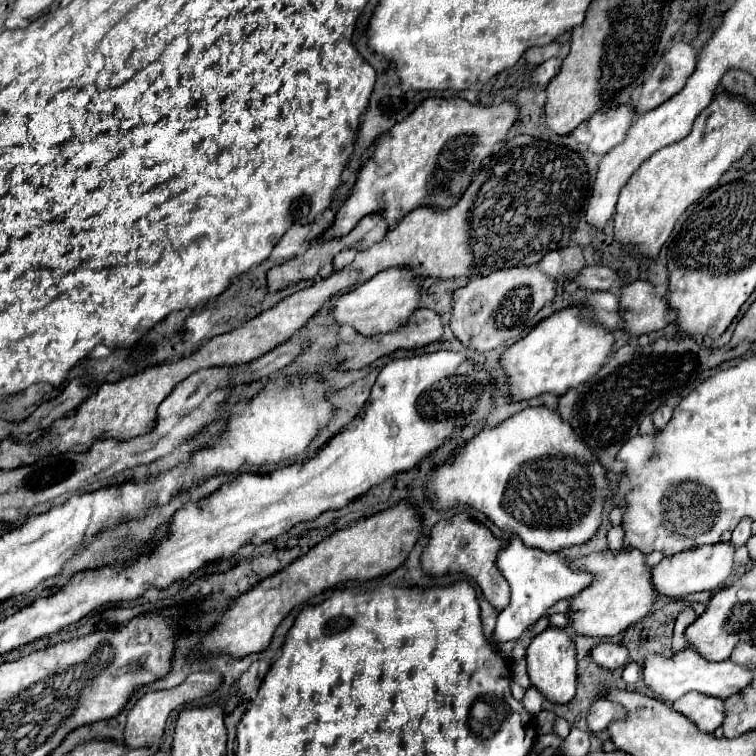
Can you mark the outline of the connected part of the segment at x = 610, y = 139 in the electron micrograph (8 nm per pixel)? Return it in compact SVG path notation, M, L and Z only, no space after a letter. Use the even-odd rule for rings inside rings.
M632 103L612 107L606 113L594 113L588 119L588 131L592 135L588 149L594 155L608 153L612 147L616 147L618 143L624 141L626 131L630 129L630 125L636 119L638 119L638 115L634 115Z

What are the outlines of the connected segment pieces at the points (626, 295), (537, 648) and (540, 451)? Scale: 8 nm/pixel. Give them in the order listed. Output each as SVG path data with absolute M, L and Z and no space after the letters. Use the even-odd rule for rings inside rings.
M632 281L620 289L622 331L628 335L644 335L664 329L674 315L664 297L654 295L648 281Z
M548 627L540 635L532 639L532 643L526 649L526 667L532 687L536 687L544 699L550 703L568 703L576 695L576 649L570 633L566 629Z
M526 407L508 417L494 429L482 429L454 457L438 465L426 481L426 497L432 507L448 511L456 505L468 505L482 511L502 531L518 535L526 545L542 551L562 551L570 545L582 545L596 533L602 515L602 501L608 495L606 469L586 449L570 423L562 421L558 411L548 407Z

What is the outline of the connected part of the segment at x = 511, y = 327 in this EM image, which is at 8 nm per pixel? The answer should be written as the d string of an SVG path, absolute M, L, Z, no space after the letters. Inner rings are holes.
M538 267L500 269L488 277L470 277L452 297L452 333L466 349L490 351L522 339L530 331L536 313L554 299L556 281Z

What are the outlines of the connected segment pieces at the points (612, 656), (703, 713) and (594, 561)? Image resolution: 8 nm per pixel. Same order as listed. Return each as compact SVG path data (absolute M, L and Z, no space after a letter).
M600 643L592 651L592 661L596 661L604 669L618 669L626 665L628 649L620 643Z
M688 693L682 699L674 701L672 707L690 721L694 721L694 725L698 725L702 733L712 733L724 721L724 703L716 697Z
M622 549L622 551L600 551L586 555L582 559L568 561L574 569L586 569L594 577L594 581L578 593L578 597L570 599L570 609L566 611L570 619L570 629L576 635L588 637L612 637L628 629L632 623L640 621L652 607L656 591L652 587L650 569L646 567L646 555L638 553L638 549Z

